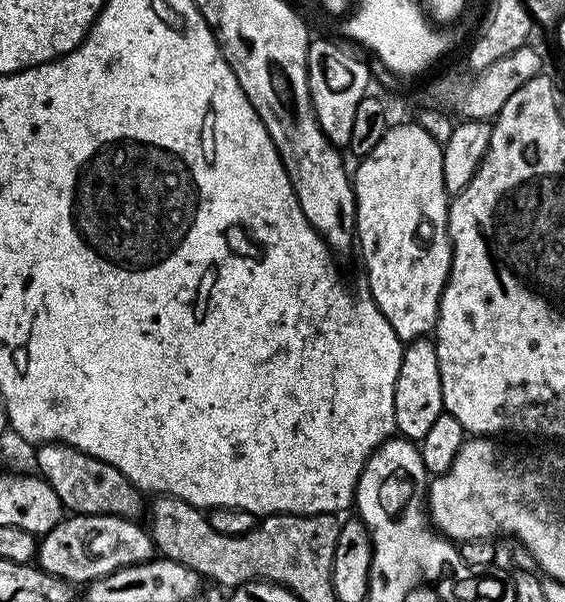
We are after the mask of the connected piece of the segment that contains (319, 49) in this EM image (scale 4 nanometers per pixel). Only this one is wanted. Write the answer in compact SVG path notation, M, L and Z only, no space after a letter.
M321 38L309 44L309 95L313 101L313 111L319 128L327 140L338 148L348 147L351 140L351 127L355 120L355 108L359 100L367 96L369 70L353 54L348 54L341 46Z

